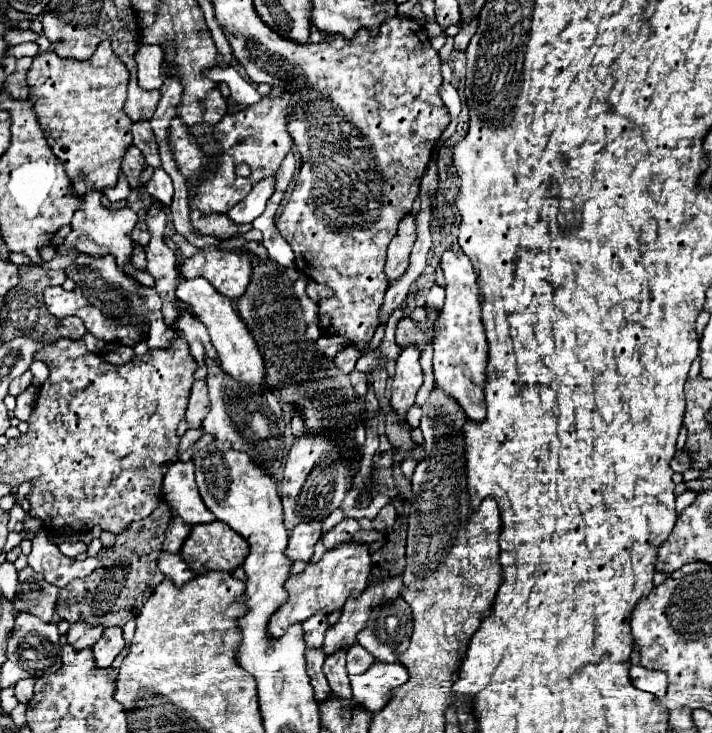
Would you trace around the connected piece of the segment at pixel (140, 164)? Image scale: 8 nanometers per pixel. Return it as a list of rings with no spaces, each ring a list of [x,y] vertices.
[[[131,146],[127,152],[129,154],[125,154],[125,158],[123,158],[123,174],[129,178],[131,188],[139,188],[141,184],[137,178],[141,176],[141,172],[145,168],[145,158],[143,158],[141,150],[135,146]]]

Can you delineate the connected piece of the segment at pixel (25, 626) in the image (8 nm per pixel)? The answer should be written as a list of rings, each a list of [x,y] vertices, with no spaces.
[[[21,612],[15,618],[15,626],[9,636],[7,662],[3,664],[3,672],[1,672],[1,688],[7,688],[29,676],[39,678],[43,674],[57,672],[57,668],[61,668],[61,646],[59,646],[57,624],[43,624],[43,620],[37,620],[37,616],[29,616],[27,612]]]

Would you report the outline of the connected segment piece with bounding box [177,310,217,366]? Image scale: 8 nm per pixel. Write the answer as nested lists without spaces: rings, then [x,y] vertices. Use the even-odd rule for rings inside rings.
[[[187,310],[181,312],[181,320],[177,322],[177,330],[189,342],[191,354],[197,360],[199,366],[205,364],[205,350],[207,350],[207,358],[217,360],[217,354],[215,354],[215,350],[209,344],[209,332],[207,332],[207,328],[197,318],[193,318],[191,312],[187,312]],[[205,342],[207,342],[207,348],[205,348]]]

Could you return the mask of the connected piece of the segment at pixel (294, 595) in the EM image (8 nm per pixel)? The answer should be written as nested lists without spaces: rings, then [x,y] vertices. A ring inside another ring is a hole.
[[[349,542],[341,544],[335,550],[325,552],[325,556],[317,564],[307,564],[303,574],[293,574],[287,580],[285,590],[289,592],[289,600],[271,616],[267,624],[269,638],[281,638],[289,626],[299,624],[317,612],[331,614],[341,610],[349,596],[359,596],[359,592],[367,588],[369,572],[371,572],[371,556],[365,544]]]

